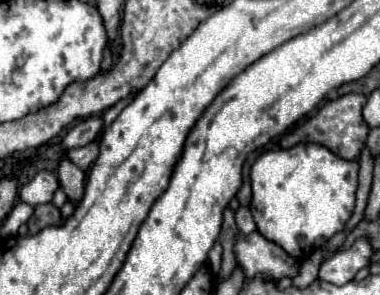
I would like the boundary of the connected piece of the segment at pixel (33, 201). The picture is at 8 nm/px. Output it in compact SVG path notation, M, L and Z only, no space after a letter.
M41 171L21 189L21 199L29 205L41 205L41 203L51 203L53 193L59 189L59 181L53 173Z

